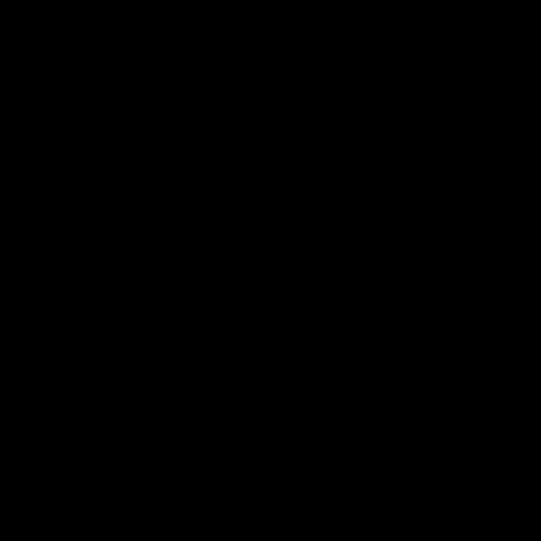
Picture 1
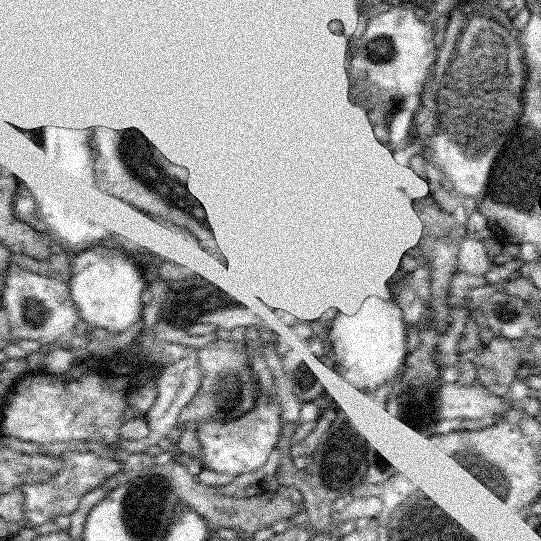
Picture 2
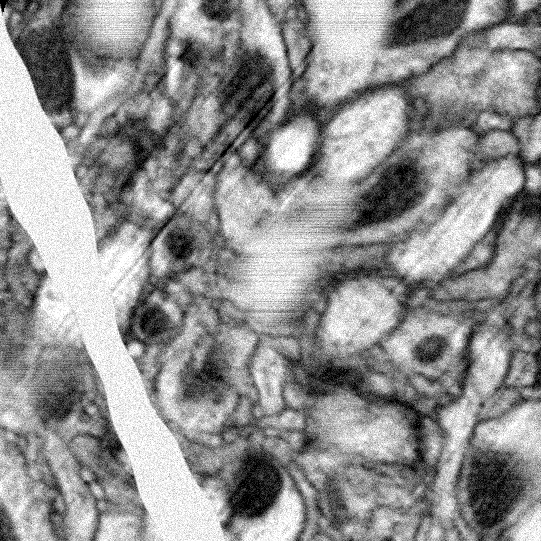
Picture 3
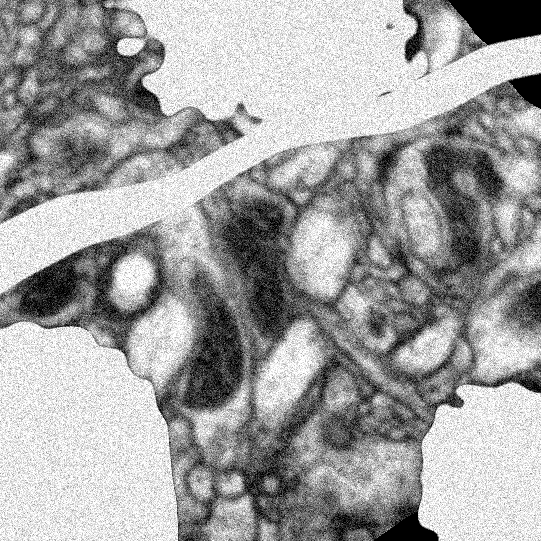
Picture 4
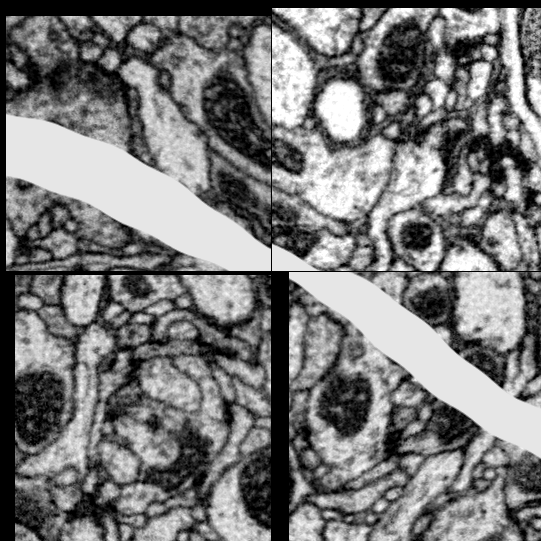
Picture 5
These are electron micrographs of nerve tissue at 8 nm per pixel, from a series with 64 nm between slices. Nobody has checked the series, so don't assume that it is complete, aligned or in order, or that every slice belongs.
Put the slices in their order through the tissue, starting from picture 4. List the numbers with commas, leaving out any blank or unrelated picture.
4, 5, 3, 2

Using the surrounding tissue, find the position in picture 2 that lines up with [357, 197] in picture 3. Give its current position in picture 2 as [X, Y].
[166, 169]

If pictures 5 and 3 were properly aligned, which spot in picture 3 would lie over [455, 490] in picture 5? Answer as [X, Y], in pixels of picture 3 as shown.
[36, 460]

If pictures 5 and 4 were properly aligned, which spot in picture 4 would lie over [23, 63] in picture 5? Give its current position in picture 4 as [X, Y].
[338, 540]

